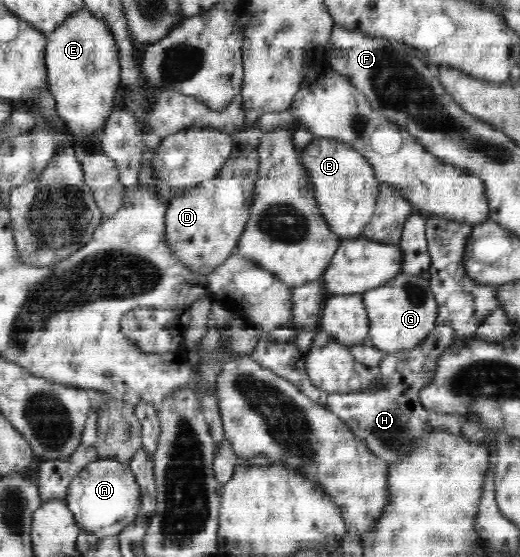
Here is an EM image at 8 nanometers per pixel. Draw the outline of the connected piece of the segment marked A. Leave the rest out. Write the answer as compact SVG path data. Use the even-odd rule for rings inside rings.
M102 458L94 460L93 463L80 471L80 474L70 483L66 497L68 508L81 528L81 532L94 534L99 539L118 536L128 525L131 525L140 511L141 500L140 485L136 482L129 465L121 463L120 460Z

